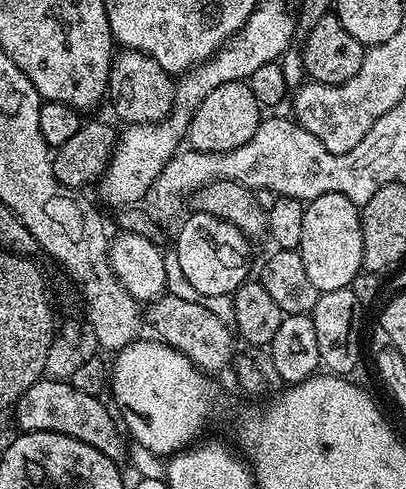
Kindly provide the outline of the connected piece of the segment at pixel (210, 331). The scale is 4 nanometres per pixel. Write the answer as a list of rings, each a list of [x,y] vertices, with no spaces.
[[[164,294],[150,302],[145,309],[145,321],[153,327],[152,331],[162,342],[172,345],[184,353],[198,368],[208,374],[225,370],[235,357],[233,351],[234,332],[230,324],[219,320],[219,317],[207,309],[200,300],[181,298],[178,295]]]

